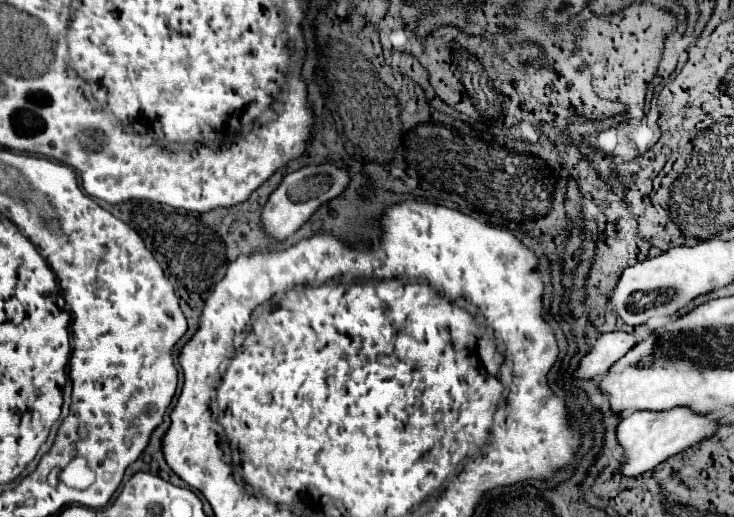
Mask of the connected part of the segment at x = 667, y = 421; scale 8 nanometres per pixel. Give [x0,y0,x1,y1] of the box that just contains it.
[616,408,716,476]

